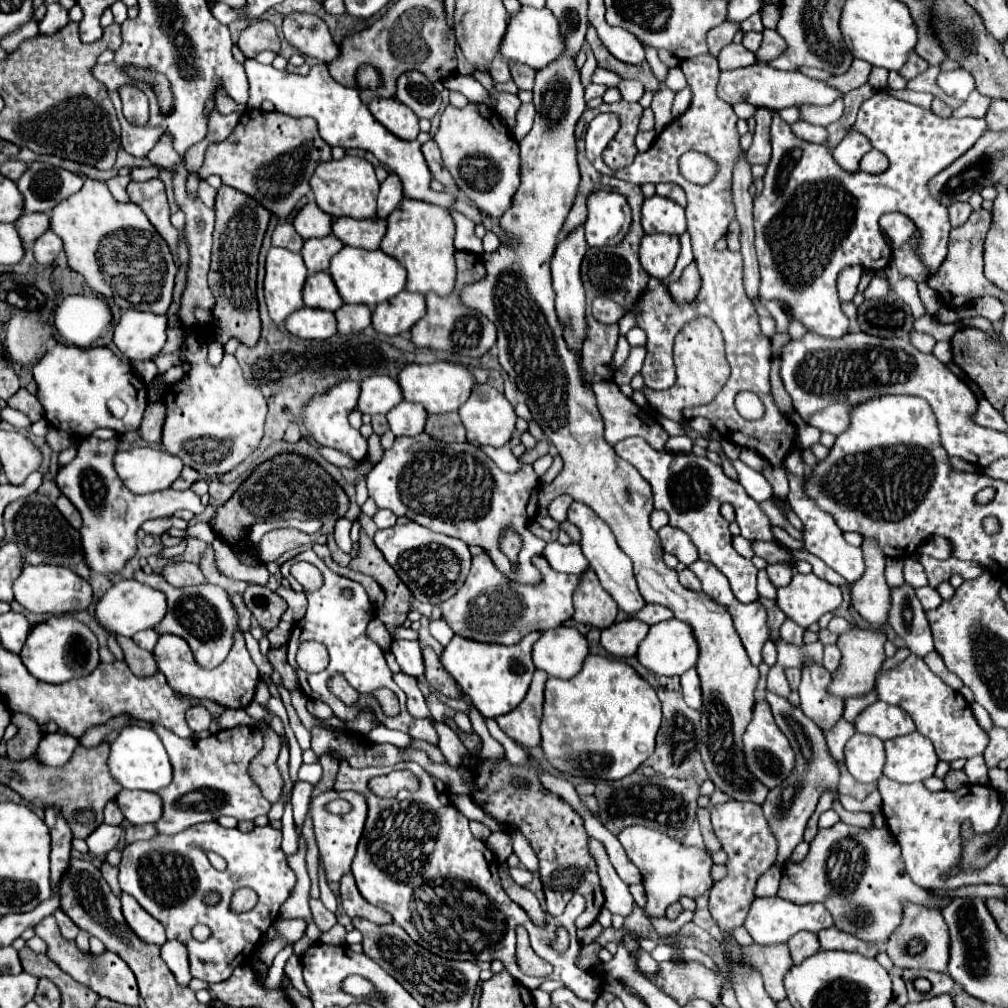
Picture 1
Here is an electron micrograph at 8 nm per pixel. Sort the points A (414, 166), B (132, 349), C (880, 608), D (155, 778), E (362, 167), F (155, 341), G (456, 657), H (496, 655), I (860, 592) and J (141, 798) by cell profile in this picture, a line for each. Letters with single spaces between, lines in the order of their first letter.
A
B F
C I
D
E
G H
J

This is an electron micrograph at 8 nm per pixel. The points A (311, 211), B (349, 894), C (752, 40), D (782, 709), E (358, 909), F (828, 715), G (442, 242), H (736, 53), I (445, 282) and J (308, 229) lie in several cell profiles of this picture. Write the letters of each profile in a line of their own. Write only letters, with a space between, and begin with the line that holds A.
A J
B E
C
D
F
G I
H

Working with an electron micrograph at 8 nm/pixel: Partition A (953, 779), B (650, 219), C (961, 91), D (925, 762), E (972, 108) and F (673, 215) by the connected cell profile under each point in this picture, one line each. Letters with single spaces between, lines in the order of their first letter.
A
B F
C
D
E

